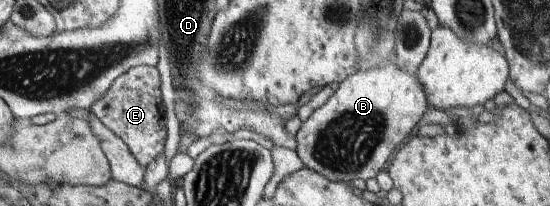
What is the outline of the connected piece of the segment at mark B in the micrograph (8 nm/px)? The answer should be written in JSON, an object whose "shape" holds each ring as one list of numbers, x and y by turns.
{"shape":[[394,58,381,67,357,71,313,114,296,135,301,162,333,182,375,178,394,153,412,137,413,129,429,109,427,95,416,75,399,69]]}

